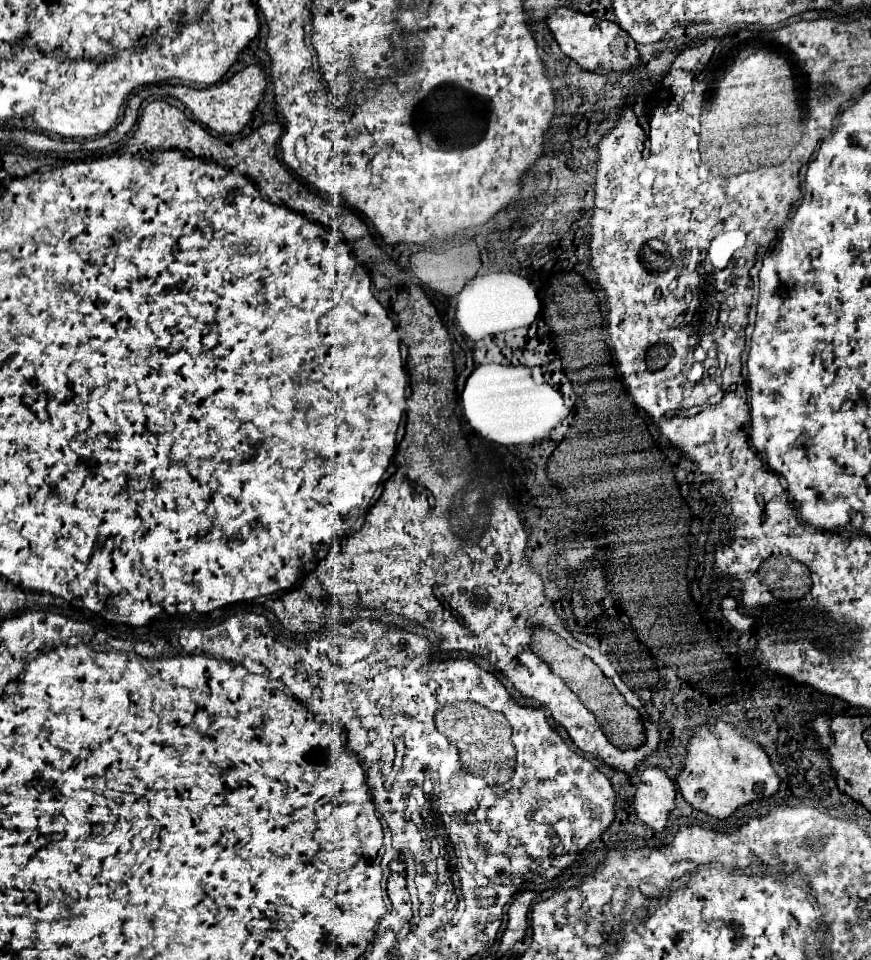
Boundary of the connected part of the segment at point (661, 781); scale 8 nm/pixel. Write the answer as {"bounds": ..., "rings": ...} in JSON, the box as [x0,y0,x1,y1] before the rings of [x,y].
{"bounds":[636,768,676,832],"rings":[[[646,768],[640,776],[636,790],[636,812],[642,822],[646,822],[656,832],[664,832],[668,816],[674,810],[676,786],[658,768]]]}

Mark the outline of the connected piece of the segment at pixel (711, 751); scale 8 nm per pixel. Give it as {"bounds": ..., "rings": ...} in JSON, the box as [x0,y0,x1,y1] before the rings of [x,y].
{"bounds":[678,722,780,820],"rings":[[[726,722],[716,724],[716,732],[698,728],[688,744],[688,756],[682,774],[678,776],[678,788],[688,804],[714,818],[726,820],[738,808],[770,798],[780,788],[780,778],[770,766],[766,752],[740,736],[740,732]]]}

